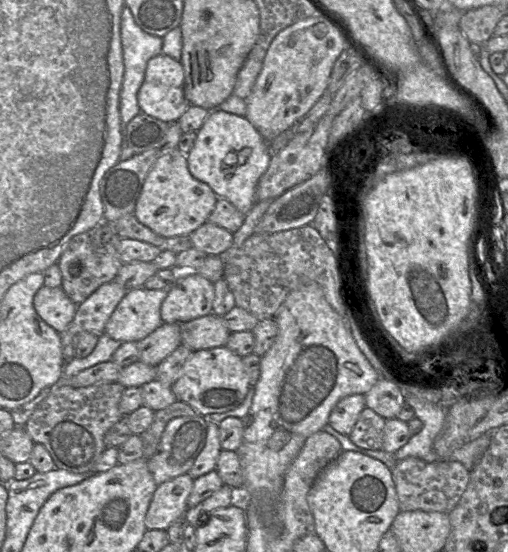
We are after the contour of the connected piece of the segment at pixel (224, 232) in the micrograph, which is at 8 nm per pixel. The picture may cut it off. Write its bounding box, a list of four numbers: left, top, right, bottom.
[190,223,233,255]

